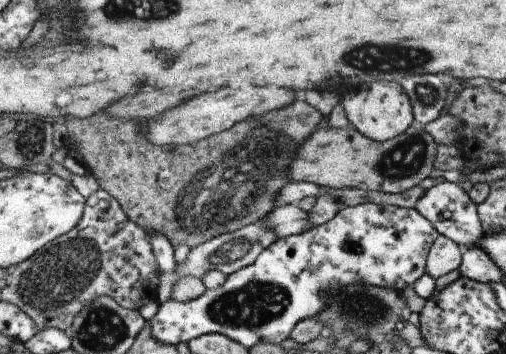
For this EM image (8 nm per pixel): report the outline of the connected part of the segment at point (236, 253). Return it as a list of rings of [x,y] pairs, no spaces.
[[[264,220],[252,223],[243,229],[239,229],[233,233],[219,236],[211,241],[205,242],[200,246],[192,248],[189,257],[185,260],[185,264],[178,264],[177,279],[185,278],[185,276],[197,276],[203,279],[203,276],[209,270],[219,270],[225,275],[233,275],[235,272],[241,271],[244,267],[252,266],[260,255],[272,247],[281,236],[277,234],[277,230],[267,228]]]

